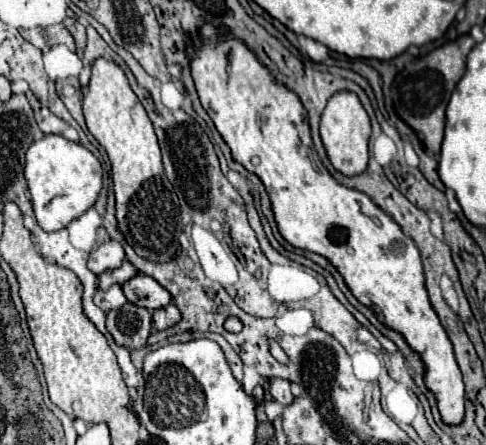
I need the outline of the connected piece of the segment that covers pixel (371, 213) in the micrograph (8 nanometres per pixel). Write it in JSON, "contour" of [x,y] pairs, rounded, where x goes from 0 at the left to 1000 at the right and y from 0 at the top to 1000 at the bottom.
{"contour":[[[420,49],[403,94],[383,99],[383,126],[391,135],[395,175],[403,184],[403,202],[420,247],[440,270],[449,297],[473,328],[481,355],[502,369],[510,387],[523,387],[547,418],[560,472],[568,485],[568,503],[588,544],[609,557],[638,562],[671,575],[695,611],[708,620],[724,661],[753,688],[770,697],[770,706],[802,733],[807,742],[831,751],[835,769],[864,791],[877,818],[877,867],[897,885],[901,921],[918,953],[942,953],[955,939],[955,858],[951,836],[934,804],[930,769],[901,719],[897,697],[881,674],[881,652],[872,643],[872,607],[864,584],[864,562],[852,539],[827,521],[827,512],[749,431],[728,422],[712,422],[687,404],[687,396],[667,378],[654,355],[634,283],[634,256],[617,229],[617,220],[584,189],[576,189],[551,148],[531,139],[531,126],[490,85],[473,76],[465,58],[440,58],[440,49]]]}

